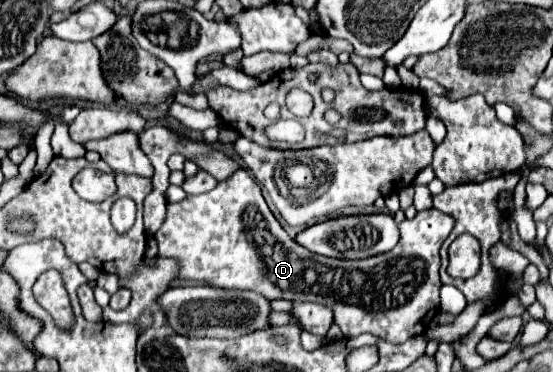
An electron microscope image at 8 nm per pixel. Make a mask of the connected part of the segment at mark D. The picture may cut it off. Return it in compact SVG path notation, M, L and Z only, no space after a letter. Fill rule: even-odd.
M236 170L230 178L218 182L214 190L206 194L190 194L182 202L168 204L166 220L152 238L158 244L160 258L174 258L178 262L180 280L204 280L214 288L252 290L268 296L268 300L284 298L290 302L318 302L332 308L334 322L342 328L346 338L370 332L392 344L400 344L406 338L428 330L440 308L440 246L452 232L454 222L452 216L442 214L436 208L422 210L416 212L412 220L400 224L400 242L390 252L366 260L326 258L296 244L270 212L256 180L246 170Z

